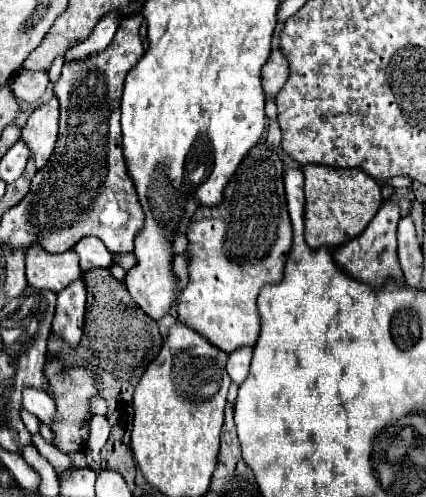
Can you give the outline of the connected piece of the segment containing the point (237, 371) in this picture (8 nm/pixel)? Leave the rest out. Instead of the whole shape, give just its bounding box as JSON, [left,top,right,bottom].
[226,348,252,386]

